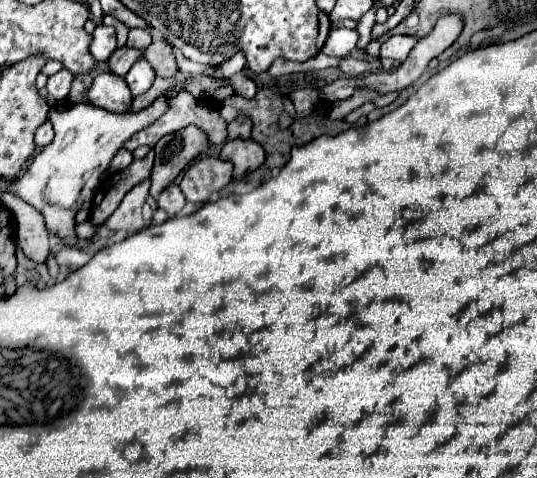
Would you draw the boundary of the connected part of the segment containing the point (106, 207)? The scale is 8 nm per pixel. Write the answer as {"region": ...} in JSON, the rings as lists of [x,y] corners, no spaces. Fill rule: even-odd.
{"region":[[[150,150],[146,158],[134,160],[128,168],[106,176],[94,194],[90,222],[104,224],[110,218],[110,214],[118,208],[126,192],[150,176],[152,164],[154,164],[154,152]]]}

